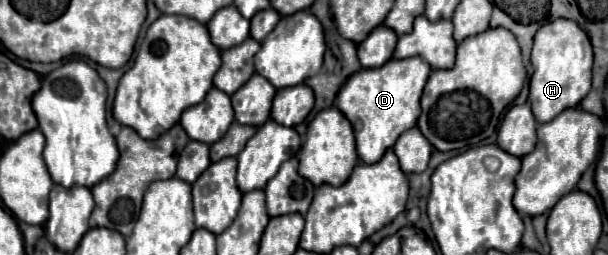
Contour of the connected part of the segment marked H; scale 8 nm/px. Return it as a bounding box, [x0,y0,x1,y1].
[528,19,592,123]

